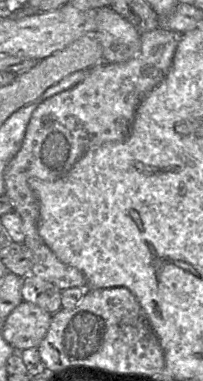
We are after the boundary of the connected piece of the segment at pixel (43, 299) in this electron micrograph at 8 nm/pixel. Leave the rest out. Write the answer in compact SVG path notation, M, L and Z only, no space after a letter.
M36 275L24 278L22 297L23 301L36 304L51 314L62 309L62 291Z

